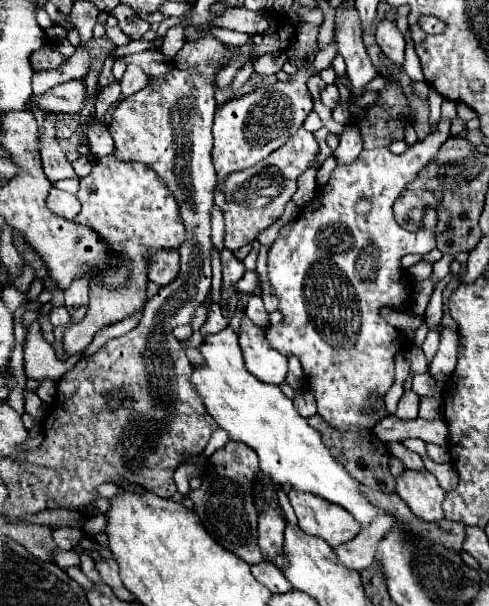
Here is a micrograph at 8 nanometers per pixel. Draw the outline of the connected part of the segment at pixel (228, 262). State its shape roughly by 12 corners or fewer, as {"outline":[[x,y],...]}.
{"outline":[[227,247],[221,251],[223,297],[246,269]]}

